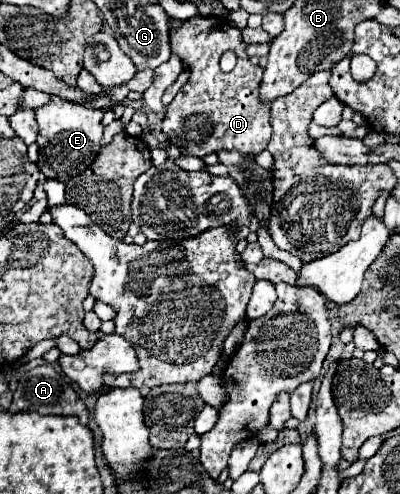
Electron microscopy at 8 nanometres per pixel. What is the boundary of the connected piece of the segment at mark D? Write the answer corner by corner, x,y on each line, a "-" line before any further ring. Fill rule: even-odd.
193,17
187,21
171,19
171,51
183,59
183,65
191,71
189,81
175,95
167,113
163,117
163,133
167,133
169,141
177,145
187,155
203,157
207,153
217,153
221,149
235,149
243,155
259,155
267,149
271,139
271,123
269,123
269,105
261,105
259,83
263,75
263,67
253,65
249,55
245,53
245,43
241,41
241,31
229,23
225,17
-
225,51
237,53
237,67
231,73
223,73
219,69
219,59

